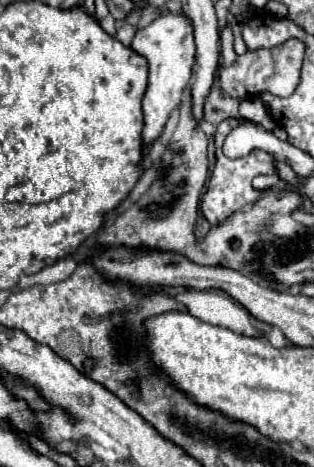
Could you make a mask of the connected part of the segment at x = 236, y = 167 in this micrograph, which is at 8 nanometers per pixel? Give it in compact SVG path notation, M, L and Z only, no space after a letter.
M224 119L222 123L218 123L218 131L216 131L216 167L212 171L210 183L208 183L208 193L202 197L202 211L204 217L214 225L224 221L228 215L232 215L234 211L242 211L246 207L250 207L256 199L262 197L262 191L256 191L252 187L252 179L256 175L272 175L274 173L274 157L266 151L252 151L246 157L240 159L228 159L222 153L222 143L224 137L234 129L234 125L240 125L242 119Z

